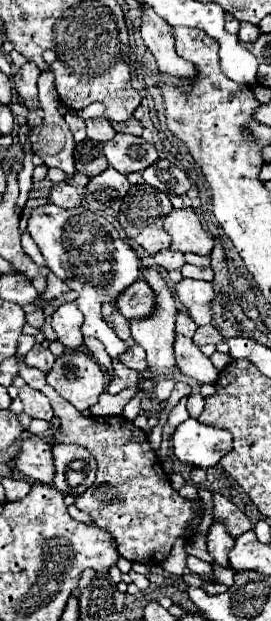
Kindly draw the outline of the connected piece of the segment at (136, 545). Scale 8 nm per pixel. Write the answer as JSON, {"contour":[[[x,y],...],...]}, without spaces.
{"contour":[[[20,356],[16,364],[18,376],[22,376],[28,386],[44,392],[50,398],[54,414],[60,420],[60,426],[54,432],[54,444],[80,444],[96,458],[96,484],[90,486],[80,498],[76,498],[74,504],[114,536],[120,556],[130,562],[160,564],[168,558],[178,538],[192,540],[200,534],[204,502],[186,500],[176,494],[166,472],[162,470],[160,458],[150,448],[144,430],[134,426],[124,416],[82,418],[80,412],[70,406],[70,402],[60,398],[52,386],[46,384],[46,374],[42,370],[28,366],[24,356]]]}

